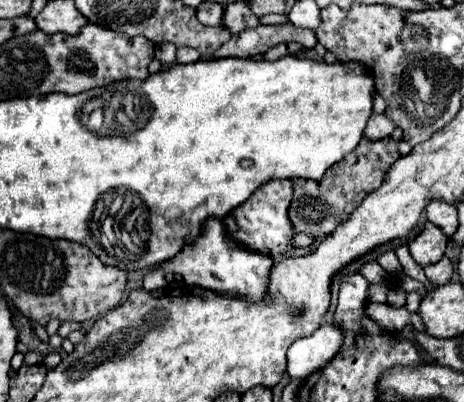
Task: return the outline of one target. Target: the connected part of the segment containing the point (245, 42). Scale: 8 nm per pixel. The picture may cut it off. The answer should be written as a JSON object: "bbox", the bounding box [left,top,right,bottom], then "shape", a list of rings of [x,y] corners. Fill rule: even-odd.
{"bbox":[214,24,316,58],"shape":[[[276,24],[276,26],[258,26],[252,30],[244,30],[232,34],[232,38],[220,46],[214,54],[216,58],[224,56],[238,56],[238,58],[252,58],[256,54],[264,54],[276,44],[296,42],[304,48],[316,46],[316,36],[308,28],[296,28],[294,24]]]}

